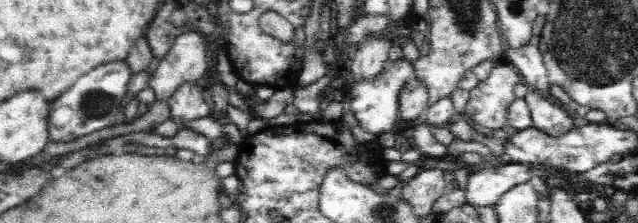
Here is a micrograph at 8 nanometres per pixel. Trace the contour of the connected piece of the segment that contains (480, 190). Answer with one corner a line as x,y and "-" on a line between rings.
502,163
471,173
465,188
466,201
474,207
490,207
516,185
529,182
527,164

